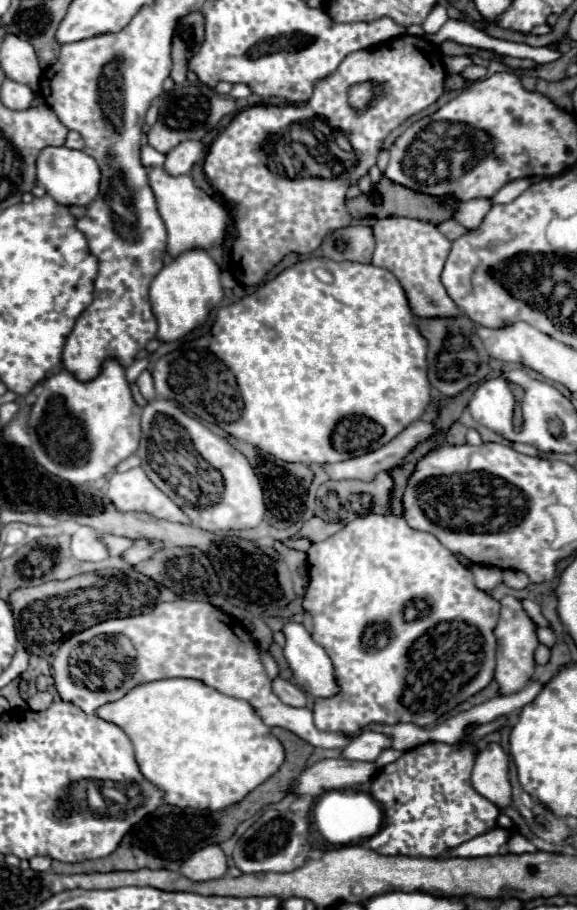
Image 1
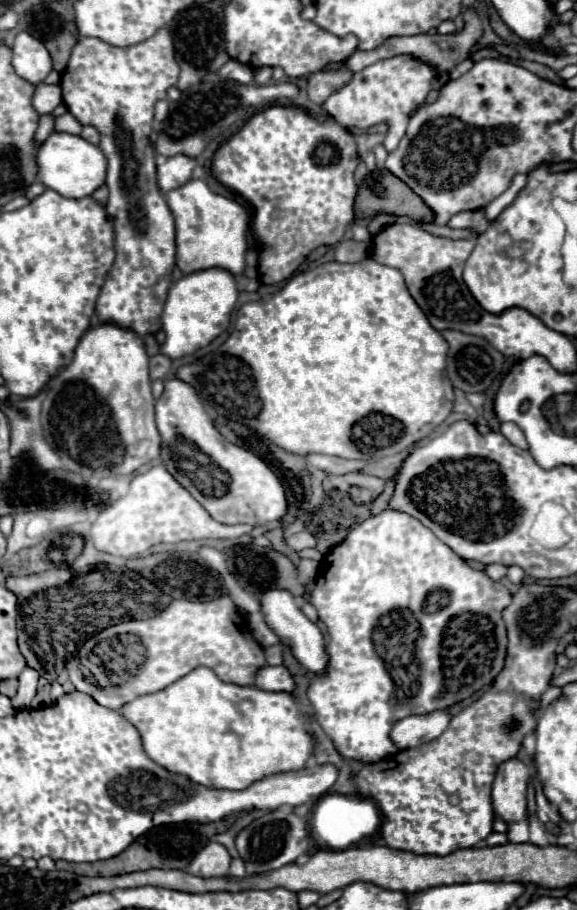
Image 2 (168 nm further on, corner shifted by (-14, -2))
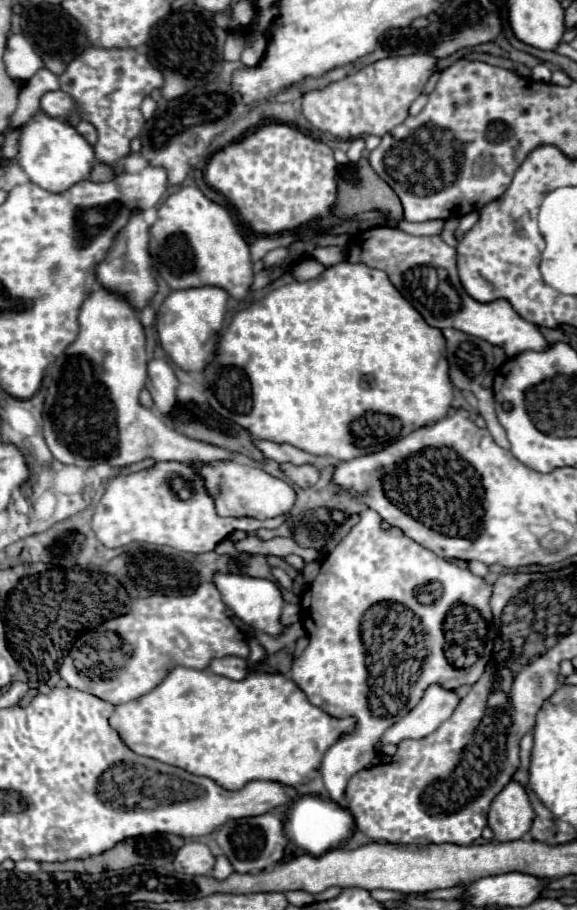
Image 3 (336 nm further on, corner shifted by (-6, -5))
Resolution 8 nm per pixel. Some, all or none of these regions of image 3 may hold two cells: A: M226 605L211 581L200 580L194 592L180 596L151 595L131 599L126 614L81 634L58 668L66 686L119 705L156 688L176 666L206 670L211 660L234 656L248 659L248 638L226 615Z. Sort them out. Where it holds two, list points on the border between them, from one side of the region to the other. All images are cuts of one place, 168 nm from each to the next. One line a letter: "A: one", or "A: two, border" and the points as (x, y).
A: one

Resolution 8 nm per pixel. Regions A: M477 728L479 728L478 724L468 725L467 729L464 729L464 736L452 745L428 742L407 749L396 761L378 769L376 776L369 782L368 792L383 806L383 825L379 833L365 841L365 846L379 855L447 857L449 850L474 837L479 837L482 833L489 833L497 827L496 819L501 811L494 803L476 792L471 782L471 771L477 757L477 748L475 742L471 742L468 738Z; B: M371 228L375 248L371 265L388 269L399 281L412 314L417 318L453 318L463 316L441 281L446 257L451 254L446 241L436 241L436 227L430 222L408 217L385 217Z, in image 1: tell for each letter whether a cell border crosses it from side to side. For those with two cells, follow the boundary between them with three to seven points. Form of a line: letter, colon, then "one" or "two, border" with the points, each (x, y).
A: one
B: one

